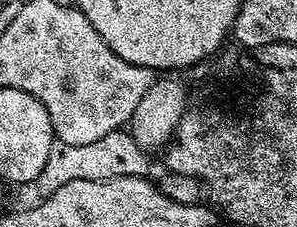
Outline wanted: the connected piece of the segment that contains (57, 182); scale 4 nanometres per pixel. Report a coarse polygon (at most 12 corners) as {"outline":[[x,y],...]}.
{"outline":[[122,128],[90,144],[55,139],[39,197],[71,180],[147,177],[149,155]]}

